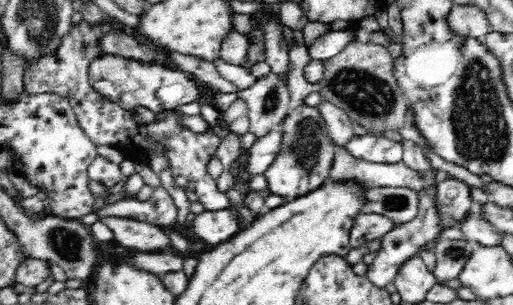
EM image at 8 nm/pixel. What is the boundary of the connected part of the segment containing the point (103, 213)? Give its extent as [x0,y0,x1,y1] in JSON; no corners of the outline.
[95,185,177,226]

